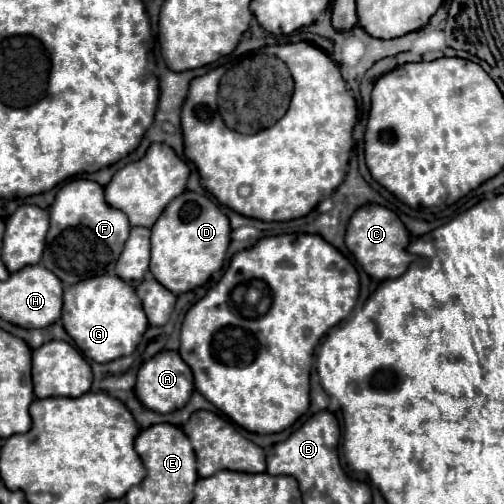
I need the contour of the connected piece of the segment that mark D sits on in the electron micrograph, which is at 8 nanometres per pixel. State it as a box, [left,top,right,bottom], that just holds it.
[151,191,229,295]

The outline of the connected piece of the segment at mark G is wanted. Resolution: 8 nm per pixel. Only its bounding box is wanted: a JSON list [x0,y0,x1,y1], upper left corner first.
[61,275,149,363]

